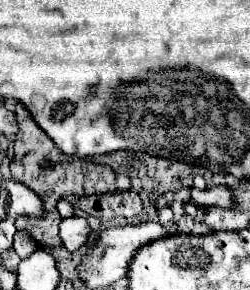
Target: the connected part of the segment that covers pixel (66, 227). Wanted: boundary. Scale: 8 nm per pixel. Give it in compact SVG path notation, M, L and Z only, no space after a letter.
M81 216L63 218L59 228L61 228L59 236L63 240L63 246L69 252L77 252L77 250L83 250L87 246L89 234L91 234L91 226L87 224L87 218L81 218Z

